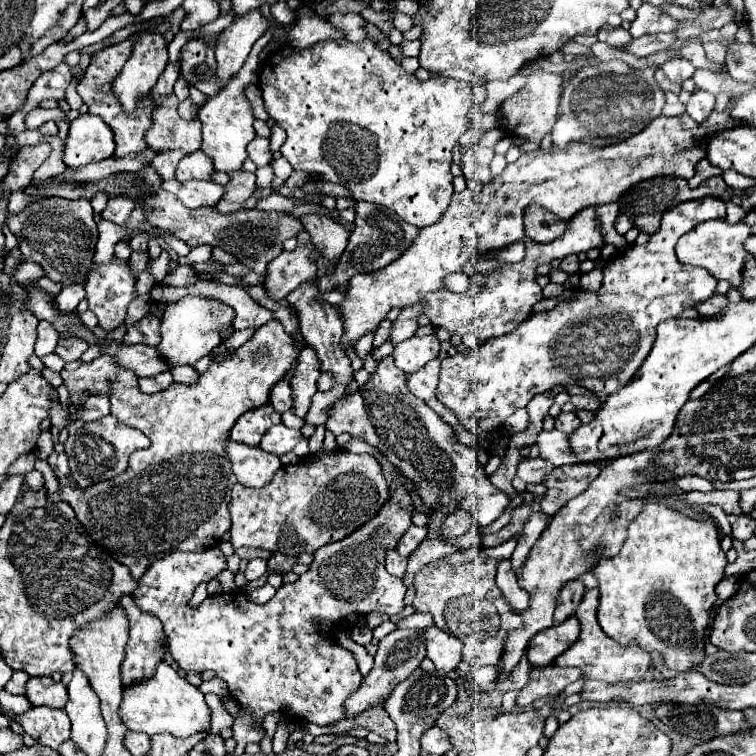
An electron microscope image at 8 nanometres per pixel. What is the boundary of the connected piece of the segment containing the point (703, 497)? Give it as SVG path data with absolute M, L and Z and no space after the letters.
M717 490L717 492L689 492L687 500L691 504L717 504L725 514L741 514L739 492L735 490Z

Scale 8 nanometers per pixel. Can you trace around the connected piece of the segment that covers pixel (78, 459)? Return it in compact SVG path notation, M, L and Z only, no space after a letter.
M105 416L101 420L83 424L75 434L71 434L65 442L65 454L69 458L69 468L77 480L77 486L87 488L125 472L129 456L139 448L149 448L149 444L149 438L139 430L121 424L115 416Z

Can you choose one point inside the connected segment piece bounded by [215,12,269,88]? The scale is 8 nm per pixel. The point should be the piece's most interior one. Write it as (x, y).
(236, 41)

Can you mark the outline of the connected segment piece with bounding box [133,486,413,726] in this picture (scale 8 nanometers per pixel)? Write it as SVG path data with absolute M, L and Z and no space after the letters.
M399 486L391 492L389 500L381 506L373 520L365 522L343 540L321 546L315 552L315 560L309 564L309 570L301 574L297 582L283 584L267 604L253 604L241 592L231 592L207 598L199 608L189 608L195 588L227 568L225 554L219 550L219 546L199 554L171 552L165 558L155 560L149 572L141 576L139 588L133 592L133 596L141 610L153 612L163 622L167 650L171 650L177 664L185 672L217 672L217 676L227 682L231 696L241 704L241 708L251 712L257 726L261 726L263 716L269 712L283 712L317 726L329 726L345 718L345 700L361 686L363 680L353 652L337 642L337 632L343 628L345 616L357 612L401 612L405 606L403 596L407 588L403 580L385 570L385 556L389 550L397 548L401 536L413 524L411 516L411 490L407 486Z

